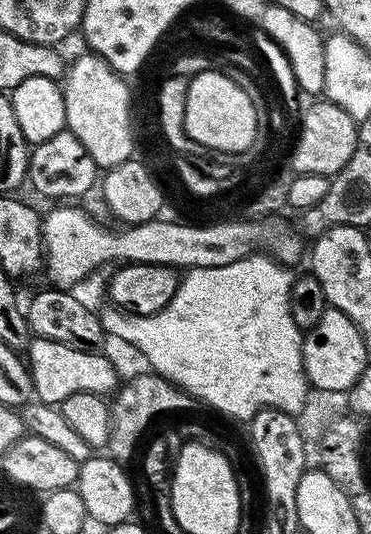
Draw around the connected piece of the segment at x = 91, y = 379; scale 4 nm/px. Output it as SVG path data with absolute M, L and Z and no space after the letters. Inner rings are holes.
M31 337L24 350L24 358L32 376L37 401L60 404L68 400L68 396L76 396L80 392L113 395L120 385L120 377L117 368L104 355L93 350L68 348L68 344L60 344L56 340Z

